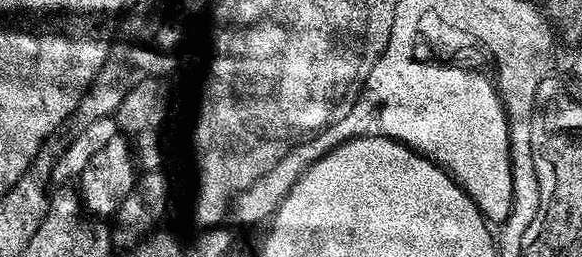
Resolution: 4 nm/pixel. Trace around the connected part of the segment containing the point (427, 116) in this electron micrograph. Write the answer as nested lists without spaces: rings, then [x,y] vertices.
[[[384,58],[371,69],[370,82],[365,87],[367,107],[352,109],[336,124],[336,128],[345,129],[346,138],[354,138],[372,130],[372,119],[375,122],[374,130],[378,134],[386,135],[388,139],[396,139],[399,143],[406,143],[411,150],[426,155],[428,159],[434,159],[466,191],[488,224],[502,225],[511,215],[513,201],[513,141],[509,137],[503,103],[488,76],[463,65],[442,62],[426,63],[423,59]]]

